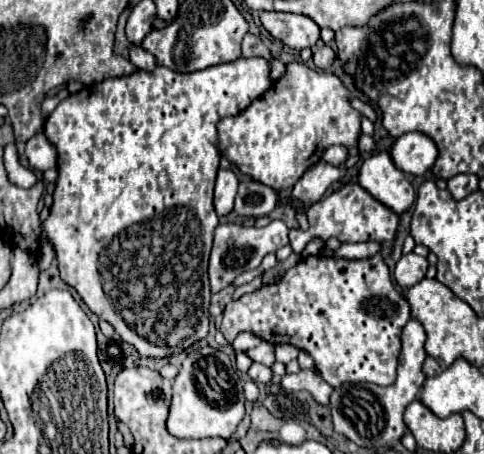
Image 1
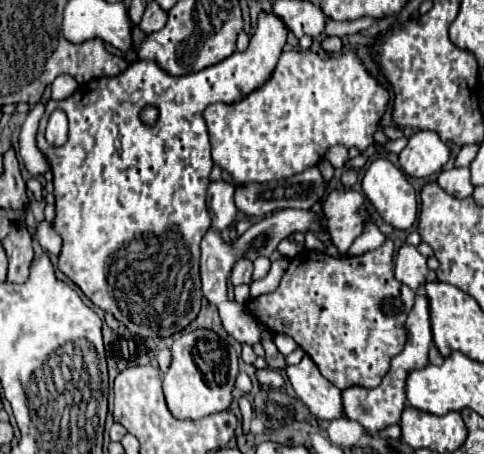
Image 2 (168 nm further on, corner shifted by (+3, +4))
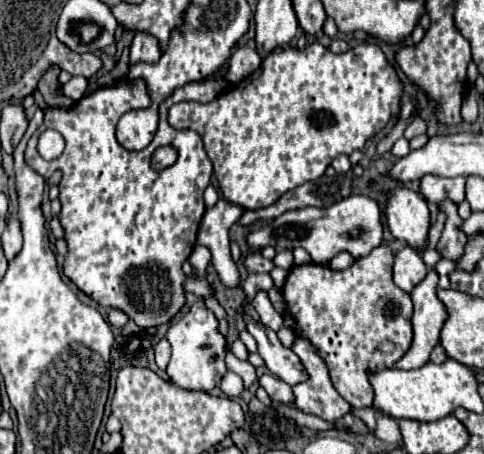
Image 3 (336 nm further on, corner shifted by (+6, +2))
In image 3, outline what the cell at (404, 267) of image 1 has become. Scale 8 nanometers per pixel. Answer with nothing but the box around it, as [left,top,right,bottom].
[393,247,427,291]

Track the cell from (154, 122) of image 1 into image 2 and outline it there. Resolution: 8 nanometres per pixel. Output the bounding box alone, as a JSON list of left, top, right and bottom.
[36,13,288,339]

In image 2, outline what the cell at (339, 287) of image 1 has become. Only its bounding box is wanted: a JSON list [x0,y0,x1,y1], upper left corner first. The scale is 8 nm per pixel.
[246,239,416,389]

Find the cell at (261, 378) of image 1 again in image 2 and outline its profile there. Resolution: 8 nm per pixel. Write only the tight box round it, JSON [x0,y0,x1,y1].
[256,369,284,389]

